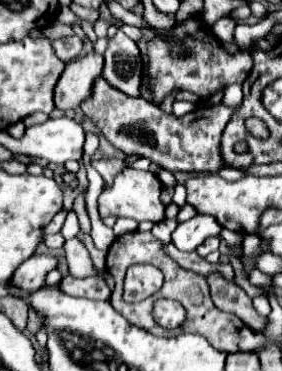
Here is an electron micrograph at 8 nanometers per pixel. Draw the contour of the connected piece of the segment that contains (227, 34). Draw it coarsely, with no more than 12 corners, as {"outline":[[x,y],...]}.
{"outline":[[222,17],[212,26],[212,32],[221,41],[239,48],[234,39],[236,24]]}

